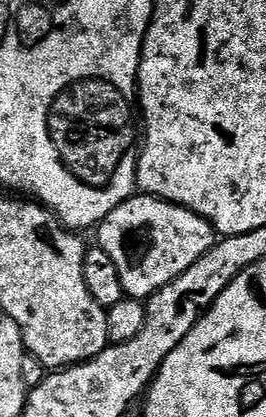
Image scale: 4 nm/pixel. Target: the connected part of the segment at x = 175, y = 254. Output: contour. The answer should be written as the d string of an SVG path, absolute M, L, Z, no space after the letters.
M132 195L125 203L109 211L107 218L99 222L98 233L98 248L103 249L109 255L109 259L113 259L113 263L117 263L124 294L131 299L151 298L161 287L177 279L177 275L189 271L189 267L193 267L193 263L197 263L201 255L208 253L217 240L217 234L209 222L192 209L146 195Z

